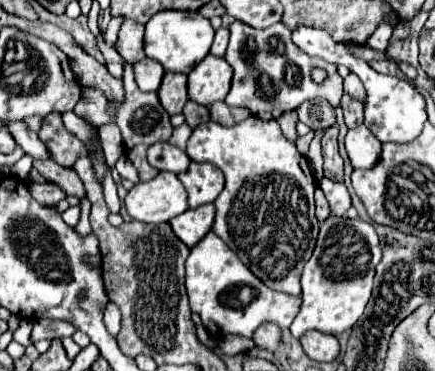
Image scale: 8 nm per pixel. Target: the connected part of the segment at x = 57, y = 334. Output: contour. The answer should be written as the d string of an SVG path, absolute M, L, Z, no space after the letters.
M43 318L43 320L35 320L35 324L33 324L31 342L39 342L43 338L53 340L53 338L63 338L63 336L73 336L73 332L75 332L75 328L71 324L67 324L65 320Z

